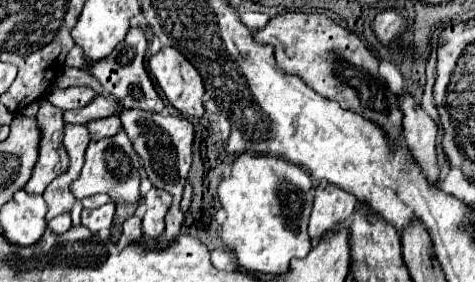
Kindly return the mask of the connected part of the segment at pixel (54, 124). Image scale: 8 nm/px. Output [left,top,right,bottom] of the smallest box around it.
[25,101,67,195]

